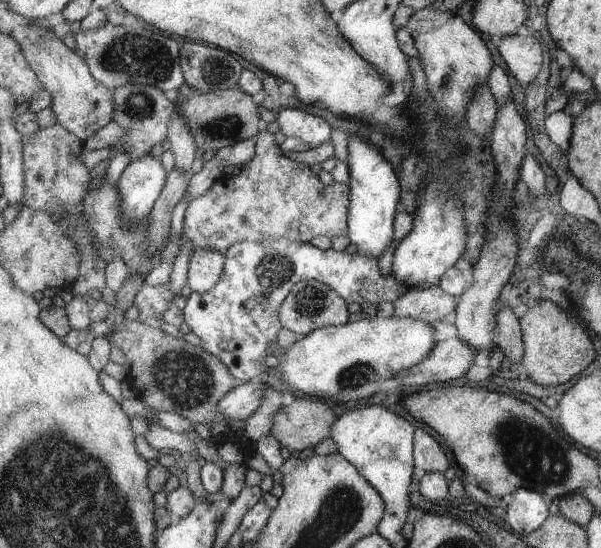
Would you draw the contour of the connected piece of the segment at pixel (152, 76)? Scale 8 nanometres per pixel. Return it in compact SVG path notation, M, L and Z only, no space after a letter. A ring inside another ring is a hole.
M109 22L99 30L80 29L74 36L76 53L88 62L96 79L111 90L115 91L120 84L128 82L147 83L159 87L172 98L187 83L182 65L182 45L154 29L130 31L128 26L114 26Z

